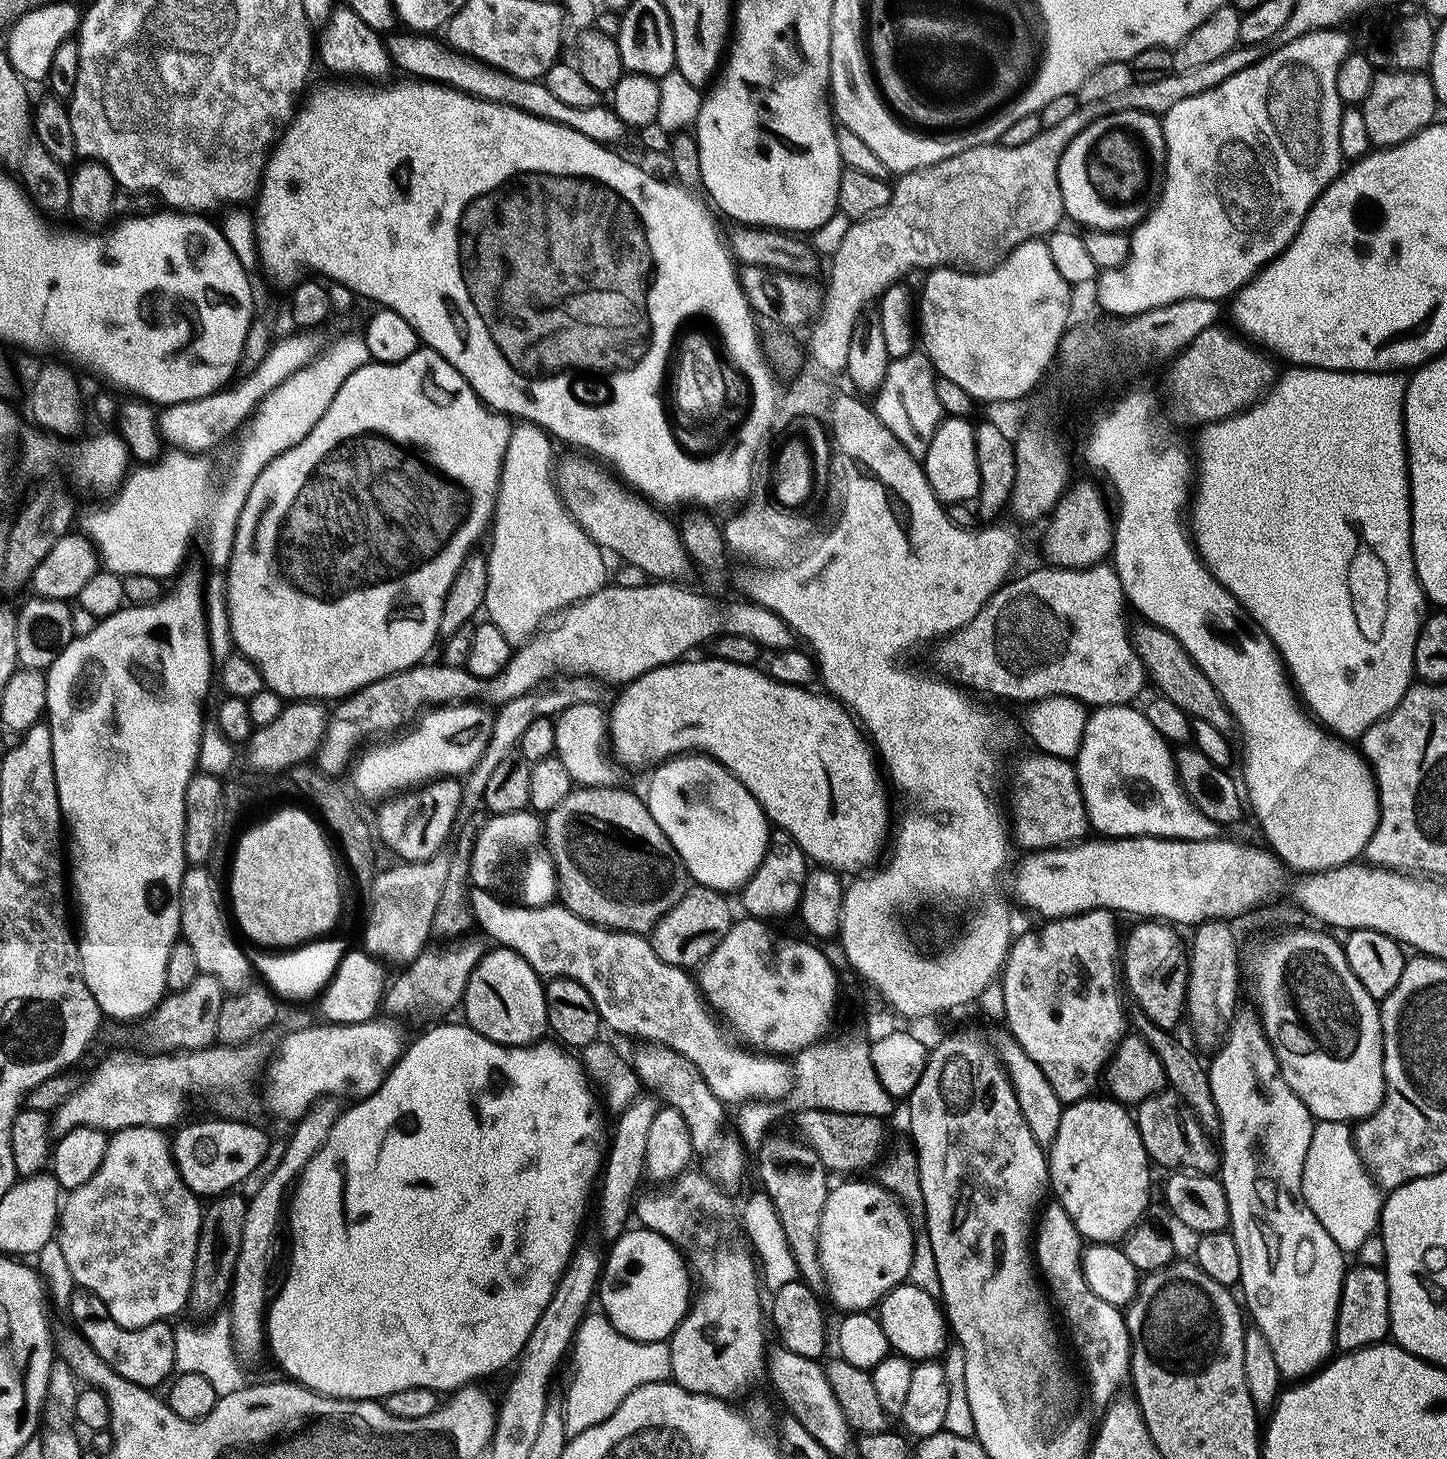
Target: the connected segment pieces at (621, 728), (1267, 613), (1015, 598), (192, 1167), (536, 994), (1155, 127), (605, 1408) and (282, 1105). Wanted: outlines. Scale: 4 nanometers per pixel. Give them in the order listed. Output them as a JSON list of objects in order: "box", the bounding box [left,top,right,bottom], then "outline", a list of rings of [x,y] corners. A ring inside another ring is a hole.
[{"box":[607,658,890,874],"outline":[[[684,658],[674,664],[664,664],[660,668],[651,668],[646,674],[642,674],[636,680],[629,680],[627,684],[619,689],[620,697],[612,704],[612,712],[607,717],[608,736],[610,737],[610,752],[621,765],[628,768],[648,768],[663,764],[665,760],[671,760],[673,756],[685,754],[707,754],[713,760],[732,773],[746,786],[746,790],[762,806],[762,810],[768,815],[769,821],[779,831],[789,832],[796,845],[803,850],[805,857],[809,861],[817,860],[817,865],[823,866],[837,874],[850,872],[849,874],[860,874],[869,866],[877,863],[876,855],[880,852],[880,847],[885,847],[890,836],[888,830],[888,796],[884,793],[884,784],[880,781],[880,776],[876,773],[878,760],[862,731],[861,725],[857,723],[854,716],[847,707],[844,707],[837,699],[833,699],[828,694],[814,692],[807,687],[796,687],[784,684],[782,681],[774,680],[767,671],[751,664],[736,664],[732,660],[692,660]]]},{"box":[1190,366,1426,738],"outline":[[[1292,366],[1287,370],[1289,372],[1285,376],[1283,373],[1273,383],[1270,391],[1261,396],[1252,407],[1245,408],[1243,412],[1236,412],[1234,415],[1226,417],[1225,420],[1211,421],[1199,429],[1200,445],[1196,448],[1197,453],[1195,452],[1198,457],[1198,471],[1194,476],[1194,503],[1190,508],[1190,535],[1204,565],[1209,568],[1213,576],[1218,578],[1218,582],[1222,586],[1226,586],[1226,590],[1230,590],[1230,594],[1234,594],[1237,602],[1252,615],[1253,620],[1260,624],[1262,630],[1273,640],[1274,646],[1280,652],[1280,657],[1284,659],[1285,669],[1301,701],[1311,709],[1315,719],[1325,729],[1331,730],[1341,738],[1352,738],[1348,736],[1359,738],[1374,721],[1387,716],[1394,710],[1394,706],[1398,706],[1398,702],[1413,683],[1414,650],[1420,637],[1420,627],[1424,625],[1426,619],[1424,587],[1420,585],[1412,553],[1412,485],[1408,482],[1408,450],[1404,443],[1404,395],[1408,389],[1408,381],[1400,372],[1339,372],[1329,368],[1302,368],[1299,366]]]},{"box":[936,562,1146,706],"outline":[[[1108,562],[1091,564],[1088,568],[1045,567],[1036,568],[1033,572],[1026,573],[1025,576],[1018,577],[1019,575],[1017,575],[1001,584],[999,590],[984,603],[982,610],[978,610],[978,614],[974,614],[974,618],[969,624],[943,637],[939,641],[940,649],[936,652],[941,666],[949,672],[949,677],[955,678],[961,685],[969,684],[970,687],[977,688],[980,692],[989,692],[992,696],[1005,696],[1008,700],[1033,702],[1046,699],[1047,696],[1068,695],[1087,706],[1127,705],[1129,702],[1135,701],[1135,696],[1143,690],[1144,684],[1146,686],[1146,671],[1138,654],[1135,653],[1134,646],[1131,645],[1130,624],[1124,621],[1124,608],[1126,609],[1124,587],[1118,578],[1115,567]]]},{"box":[172,1118,270,1198],"outline":[[[216,1118],[190,1124],[172,1138],[172,1157],[187,1188],[201,1198],[215,1198],[233,1191],[264,1160],[270,1136],[254,1124]]]},{"box":[462,946,548,1046],"outline":[[[499,946],[485,951],[469,976],[462,1001],[469,1028],[505,1046],[531,1046],[548,1028],[544,984],[516,952]]]},{"box":[1058,110,1164,232],"outline":[[[1126,110],[1098,118],[1086,126],[1064,148],[1058,166],[1058,182],[1067,219],[1077,220],[1088,230],[1098,232],[1124,232],[1131,230],[1144,219],[1150,200],[1144,195],[1157,183],[1164,162],[1164,125],[1159,115],[1138,110]]]},{"box":[562,1314,671,1437],"outline":[[[593,1314],[585,1315],[584,1319],[580,1323],[580,1328],[576,1332],[576,1338],[574,1341],[574,1351],[570,1356],[570,1364],[572,1360],[572,1381],[568,1384],[568,1393],[565,1396],[562,1396],[562,1403],[564,1405],[564,1420],[565,1420],[565,1430],[569,1437],[577,1436],[582,1434],[590,1426],[595,1424],[601,1424],[602,1421],[607,1420],[610,1414],[614,1414],[614,1410],[618,1410],[618,1406],[628,1397],[631,1392],[638,1390],[638,1386],[643,1384],[662,1384],[665,1383],[671,1377],[671,1350],[667,1343],[655,1340],[654,1342],[642,1342],[641,1340],[631,1340],[626,1338],[618,1330],[614,1330],[614,1326],[609,1322],[609,1320],[603,1316],[603,1314]]]},{"box":[265,1018,406,1121],"outline":[[[394,1018],[364,1023],[321,1024],[288,1033],[265,1069],[266,1092],[272,1113],[298,1121],[321,1096],[338,1096],[347,1087],[356,1098],[376,1093],[406,1047],[404,1032]]]}]

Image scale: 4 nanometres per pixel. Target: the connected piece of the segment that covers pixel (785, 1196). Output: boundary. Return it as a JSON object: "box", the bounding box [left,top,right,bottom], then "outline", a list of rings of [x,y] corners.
{"box":[757,1137,830,1293],"outline":[[[767,1137],[763,1145],[757,1149],[758,1156],[758,1176],[760,1178],[761,1189],[766,1191],[773,1200],[777,1212],[781,1218],[784,1232],[787,1236],[787,1244],[795,1258],[797,1273],[802,1281],[814,1293],[821,1293],[824,1287],[824,1275],[822,1274],[822,1266],[820,1255],[817,1250],[817,1230],[821,1224],[822,1207],[825,1206],[826,1198],[830,1191],[830,1183],[828,1184],[828,1171],[824,1167],[824,1163],[817,1156],[817,1152],[803,1141],[794,1141],[794,1144],[788,1138]]]}

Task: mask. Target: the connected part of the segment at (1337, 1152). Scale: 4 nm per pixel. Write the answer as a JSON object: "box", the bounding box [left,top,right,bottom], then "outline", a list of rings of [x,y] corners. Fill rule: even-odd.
{"box":[1302,1122,1382,1253],"outline":[[[1320,1122],[1313,1127],[1302,1174],[1302,1194],[1314,1218],[1326,1226],[1326,1234],[1345,1253],[1355,1253],[1365,1238],[1377,1231],[1382,1192],[1360,1161],[1347,1123]]]}

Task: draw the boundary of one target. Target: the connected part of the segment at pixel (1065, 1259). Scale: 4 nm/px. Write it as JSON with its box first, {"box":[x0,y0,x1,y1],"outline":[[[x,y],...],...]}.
{"box":[1034,1202,1132,1405],"outline":[[[1052,1202],[1046,1208],[1039,1213],[1034,1228],[1034,1264],[1046,1288],[1048,1283],[1050,1296],[1052,1291],[1051,1299],[1054,1304],[1056,1299],[1056,1304],[1064,1315],[1064,1324],[1068,1327],[1066,1340],[1067,1343],[1068,1340],[1072,1343],[1072,1348],[1088,1375],[1089,1394],[1098,1403],[1107,1405],[1113,1399],[1111,1396],[1130,1380],[1128,1363],[1132,1357],[1132,1347],[1128,1341],[1123,1313],[1117,1305],[1106,1303],[1098,1298],[1098,1294],[1094,1294],[1094,1290],[1090,1290],[1084,1277],[1084,1268],[1080,1265],[1082,1240],[1066,1210],[1058,1202]]]}

